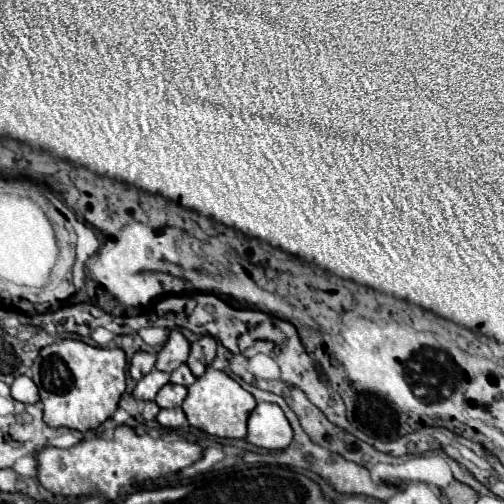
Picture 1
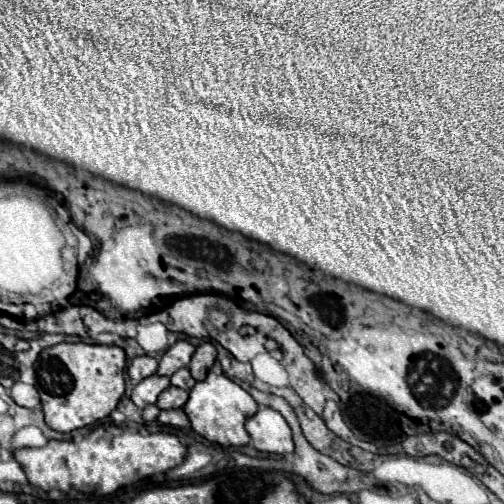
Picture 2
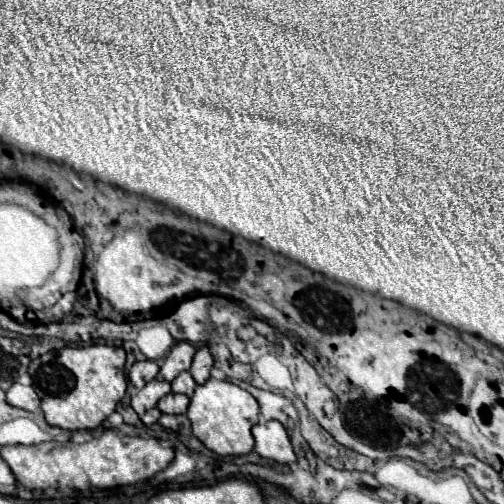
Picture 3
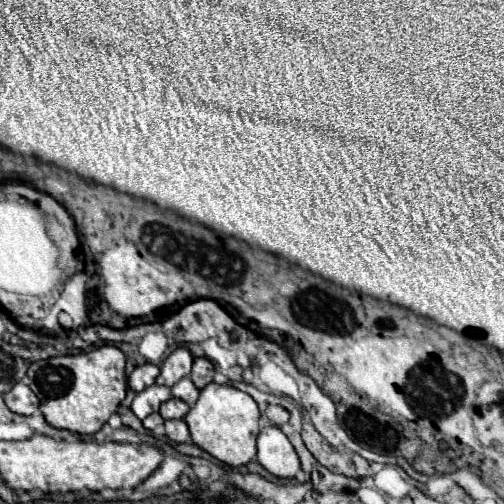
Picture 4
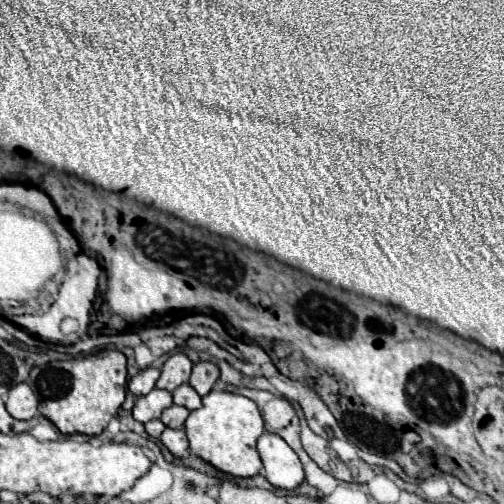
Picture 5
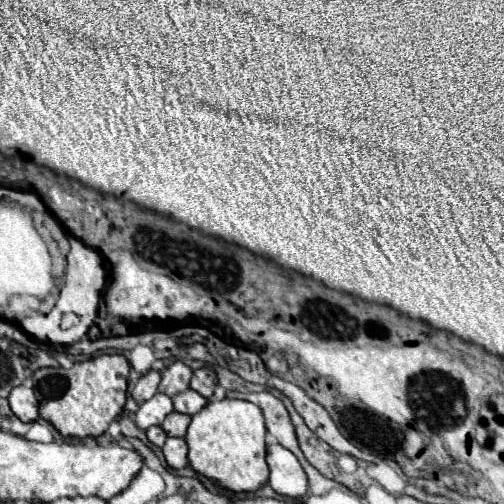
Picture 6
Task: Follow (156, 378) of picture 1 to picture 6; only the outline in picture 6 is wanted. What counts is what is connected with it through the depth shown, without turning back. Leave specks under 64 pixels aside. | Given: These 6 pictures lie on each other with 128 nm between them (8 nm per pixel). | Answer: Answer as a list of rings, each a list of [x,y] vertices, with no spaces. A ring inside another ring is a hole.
[[[158,392],[148,402],[140,404],[138,412],[134,414],[134,422],[136,422],[138,428],[148,430],[150,426],[160,426],[170,412],[174,412],[172,400],[168,396],[164,396],[164,394]]]

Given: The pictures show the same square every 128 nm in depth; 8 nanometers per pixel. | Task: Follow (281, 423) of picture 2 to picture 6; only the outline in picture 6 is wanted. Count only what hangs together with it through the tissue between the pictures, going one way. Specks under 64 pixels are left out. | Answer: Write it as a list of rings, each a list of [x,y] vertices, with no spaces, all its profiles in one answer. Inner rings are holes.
[[[268,444],[266,462],[270,468],[270,486],[280,496],[302,498],[308,492],[308,478],[298,458],[280,444]]]

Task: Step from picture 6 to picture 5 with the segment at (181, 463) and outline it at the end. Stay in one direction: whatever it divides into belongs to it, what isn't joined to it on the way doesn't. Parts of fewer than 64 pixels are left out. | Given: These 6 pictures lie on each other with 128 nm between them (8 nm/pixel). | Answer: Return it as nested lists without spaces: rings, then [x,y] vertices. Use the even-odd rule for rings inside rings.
[[[166,428],[160,436],[160,442],[170,450],[172,456],[176,458],[182,458],[184,454],[188,454],[188,438],[184,434],[184,430],[172,430],[172,428]]]

